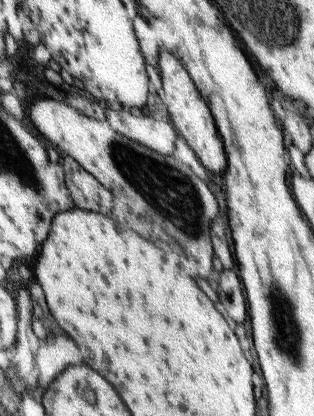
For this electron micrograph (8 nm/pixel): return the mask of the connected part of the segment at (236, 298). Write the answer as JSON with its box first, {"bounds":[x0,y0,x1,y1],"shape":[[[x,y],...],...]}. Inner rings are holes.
{"bounds":[218,269,248,324],"shape":[[[232,269],[222,271],[220,282],[218,282],[218,296],[220,296],[220,302],[224,304],[224,308],[228,310],[228,314],[238,324],[242,324],[246,320],[246,314],[248,314],[246,298],[244,298],[240,278]]]}

